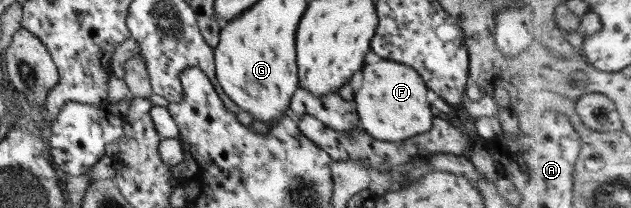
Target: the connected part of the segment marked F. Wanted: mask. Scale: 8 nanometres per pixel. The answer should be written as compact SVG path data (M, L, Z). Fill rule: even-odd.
M381 59L362 68L360 88L354 92L354 108L366 134L386 142L398 142L430 130L432 113L424 98L426 86L416 70L393 60Z

